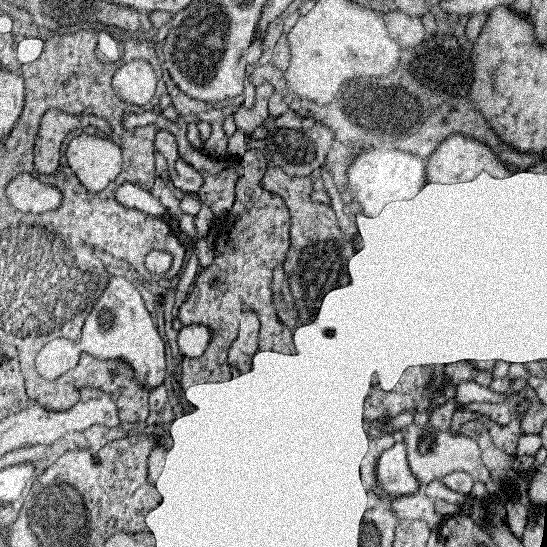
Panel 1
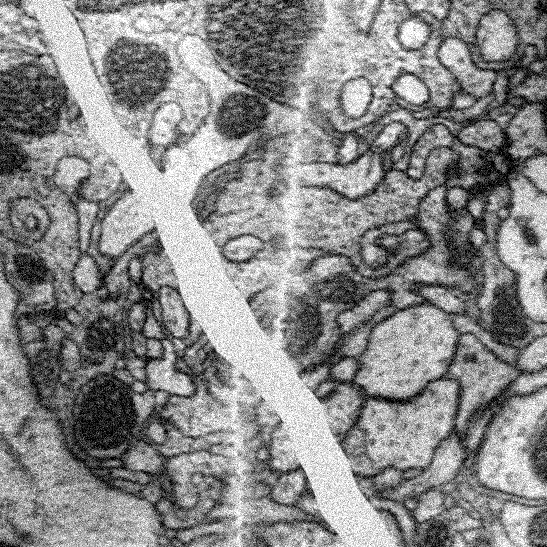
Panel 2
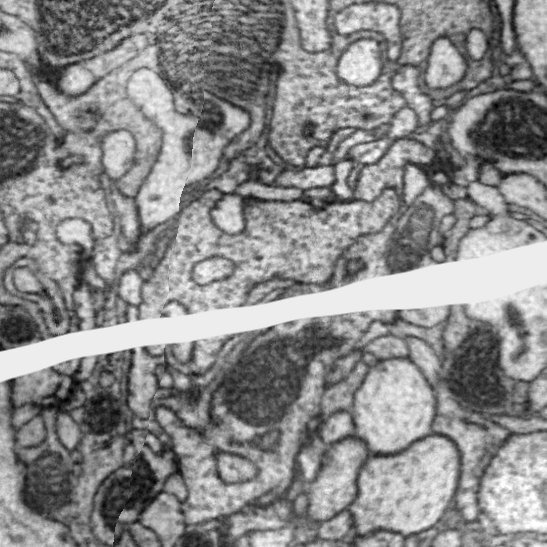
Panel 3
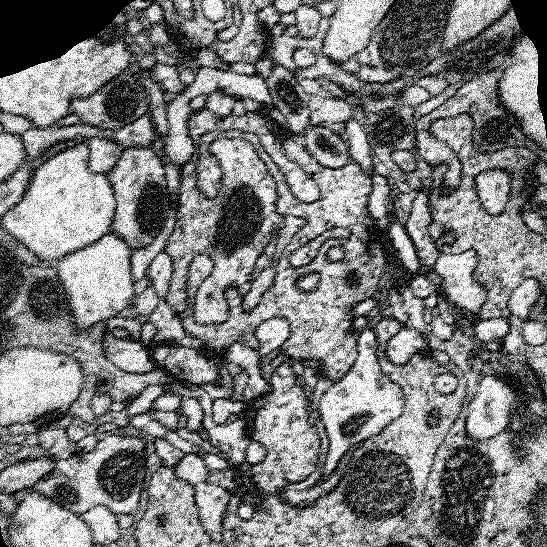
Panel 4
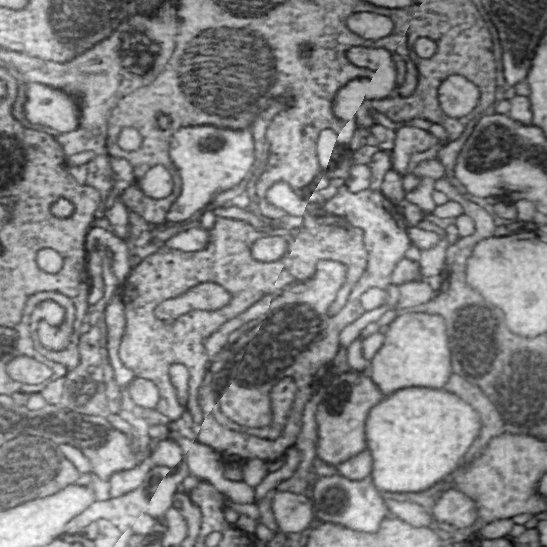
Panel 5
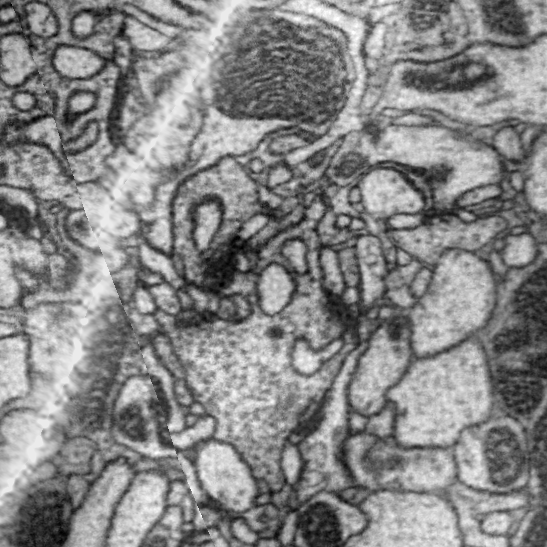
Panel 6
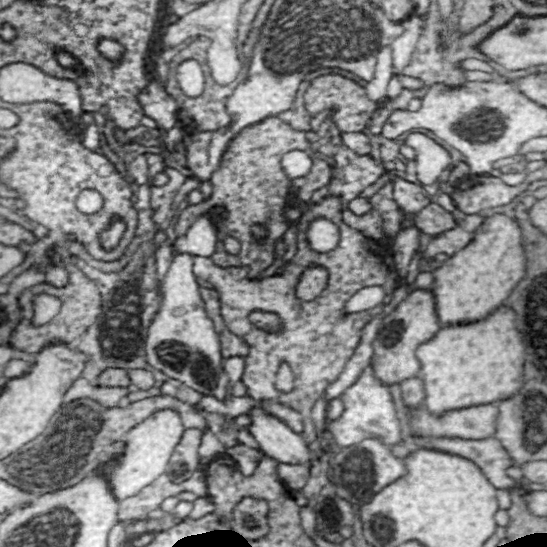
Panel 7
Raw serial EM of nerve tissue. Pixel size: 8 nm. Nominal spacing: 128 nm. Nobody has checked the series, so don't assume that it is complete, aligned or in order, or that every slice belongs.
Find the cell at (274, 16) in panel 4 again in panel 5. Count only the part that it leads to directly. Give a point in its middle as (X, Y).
(176, 530)

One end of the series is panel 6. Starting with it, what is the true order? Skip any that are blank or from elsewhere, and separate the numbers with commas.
6, 7, 4, 5, 1, 3, 2

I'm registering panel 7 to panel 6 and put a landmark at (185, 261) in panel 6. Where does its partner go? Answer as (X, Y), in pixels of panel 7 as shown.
(223, 210)

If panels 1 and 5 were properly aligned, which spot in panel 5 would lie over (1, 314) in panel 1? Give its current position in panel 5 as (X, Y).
(181, 53)

